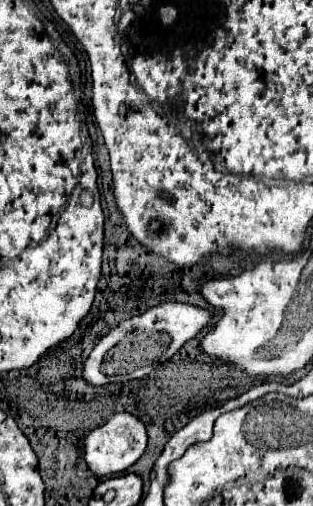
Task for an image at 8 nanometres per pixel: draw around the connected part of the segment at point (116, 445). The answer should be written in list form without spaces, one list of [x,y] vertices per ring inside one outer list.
[[[127,412],[115,414],[109,422],[95,428],[93,432],[89,432],[83,440],[85,462],[87,462],[87,468],[95,476],[109,476],[109,474],[119,474],[123,470],[127,470],[143,456],[145,448],[147,448],[147,430],[137,416],[127,414]]]

